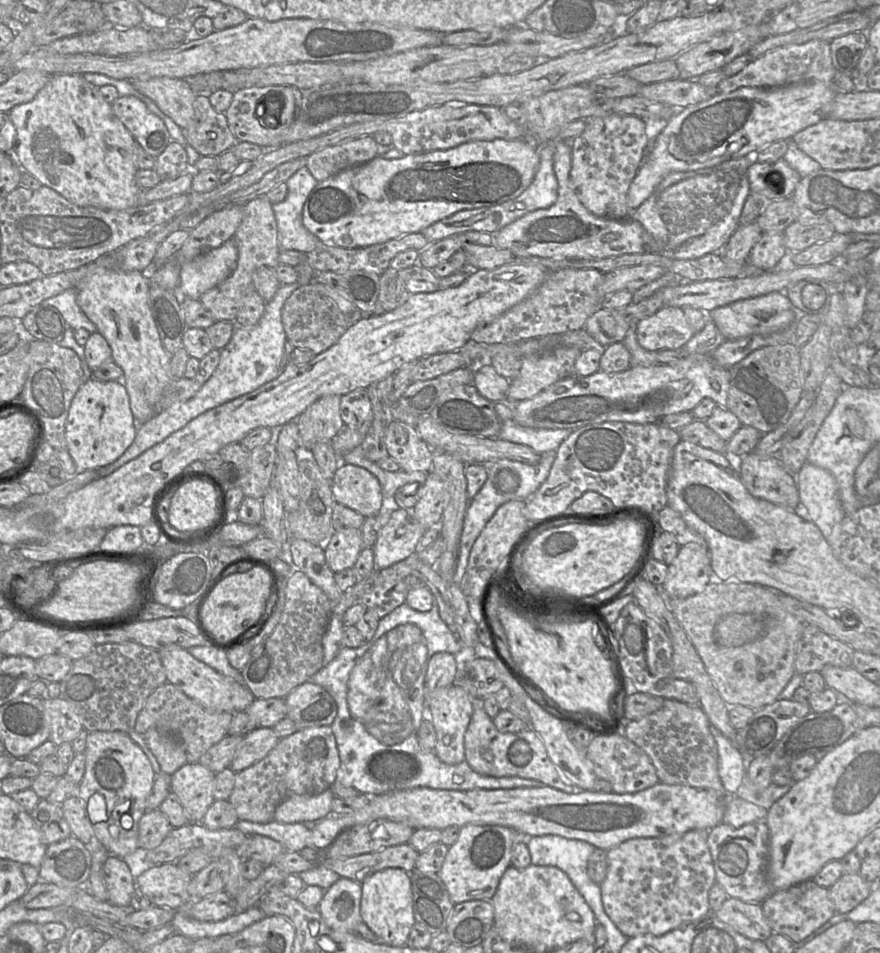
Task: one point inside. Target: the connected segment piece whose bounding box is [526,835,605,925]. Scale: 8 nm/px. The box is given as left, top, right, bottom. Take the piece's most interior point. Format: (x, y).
(571, 856)

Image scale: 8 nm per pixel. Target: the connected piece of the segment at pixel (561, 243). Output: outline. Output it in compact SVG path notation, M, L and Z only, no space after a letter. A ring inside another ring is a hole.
M572 140L550 142L555 144L554 171L558 180L558 198L550 207L527 213L506 225L495 235L495 245L521 255L554 259L604 259L623 254L658 253L664 251L664 244L658 242L638 221L607 219L591 213L579 200L573 189L570 170L572 166Z

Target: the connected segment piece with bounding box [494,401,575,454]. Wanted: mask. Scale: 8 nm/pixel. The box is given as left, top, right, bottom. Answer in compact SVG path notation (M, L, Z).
M508 401L495 402L494 407L502 420L499 438L517 444L529 446L542 454L557 450L560 444L575 429L530 428L519 425L513 420L513 404Z

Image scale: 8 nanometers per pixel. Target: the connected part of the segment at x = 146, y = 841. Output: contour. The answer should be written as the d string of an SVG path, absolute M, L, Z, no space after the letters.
M159 809L147 811L138 824L138 846L151 850L159 846L173 829L167 817Z

